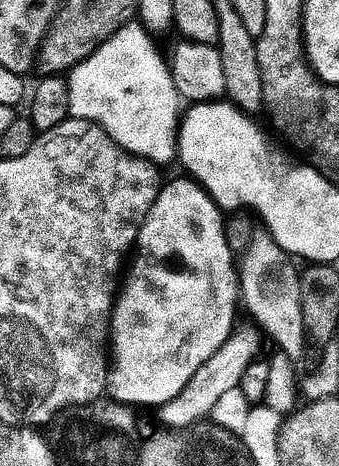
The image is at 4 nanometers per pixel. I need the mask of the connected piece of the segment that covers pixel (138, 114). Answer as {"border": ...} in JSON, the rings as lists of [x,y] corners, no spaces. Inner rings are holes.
{"border":[[[132,21],[118,34],[84,60],[69,75],[71,117],[97,124],[124,152],[140,156],[164,168],[174,164],[179,157],[179,123],[182,119],[184,100],[172,79],[167,63],[162,60],[153,42],[151,33],[139,21]]]}

